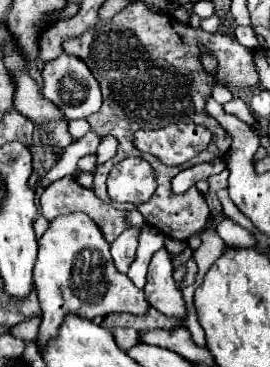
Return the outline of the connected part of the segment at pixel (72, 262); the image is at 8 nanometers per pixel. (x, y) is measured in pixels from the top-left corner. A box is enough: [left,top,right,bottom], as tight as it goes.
[34,214,150,342]

